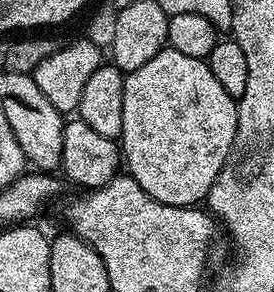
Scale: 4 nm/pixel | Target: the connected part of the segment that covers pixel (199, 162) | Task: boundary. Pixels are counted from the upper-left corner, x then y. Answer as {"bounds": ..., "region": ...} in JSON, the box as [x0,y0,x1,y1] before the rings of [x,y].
{"bounds":[120,48,238,207],"region":[[[163,48],[156,56],[152,56],[152,60],[148,60],[148,64],[140,64],[140,68],[129,71],[125,75],[125,80],[124,128],[120,139],[120,149],[125,169],[130,177],[136,180],[136,184],[140,184],[140,188],[144,188],[144,192],[148,192],[148,196],[152,196],[158,202],[172,204],[173,206],[197,207],[205,199],[206,193],[210,191],[212,184],[216,180],[216,176],[221,172],[222,165],[226,163],[227,158],[230,156],[230,149],[236,136],[236,120],[238,119],[236,99],[228,96],[228,92],[224,92],[223,86],[217,82],[216,76],[212,76],[209,61],[193,58],[192,56],[184,56],[184,52],[176,52],[169,48]]]}

